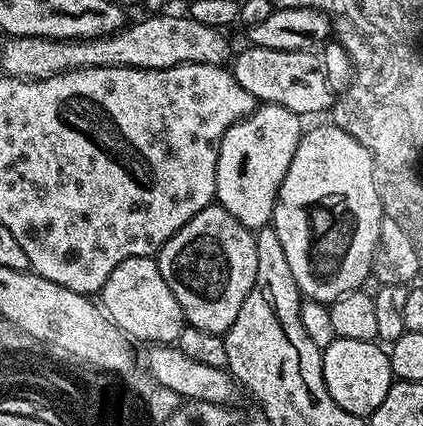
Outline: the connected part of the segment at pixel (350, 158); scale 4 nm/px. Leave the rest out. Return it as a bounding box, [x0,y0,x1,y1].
[272,124,383,304]

